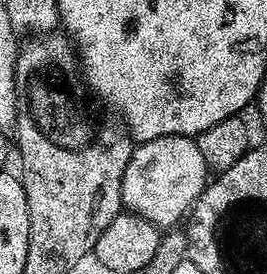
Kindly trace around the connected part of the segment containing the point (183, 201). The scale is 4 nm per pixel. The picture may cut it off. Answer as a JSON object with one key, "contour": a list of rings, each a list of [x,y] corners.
{"contour":[[[181,135],[177,136],[159,136],[157,139],[149,140],[138,144],[133,150],[129,163],[126,165],[125,175],[122,176],[122,201],[123,206],[128,212],[133,212],[139,216],[145,218],[145,220],[155,224],[156,228],[159,229],[171,229],[174,228],[178,223],[179,219],[183,218],[190,212],[190,208],[194,205],[196,198],[203,193],[209,181],[209,170],[205,159],[202,158],[200,148],[197,147],[195,140],[192,136],[185,137]]]}

